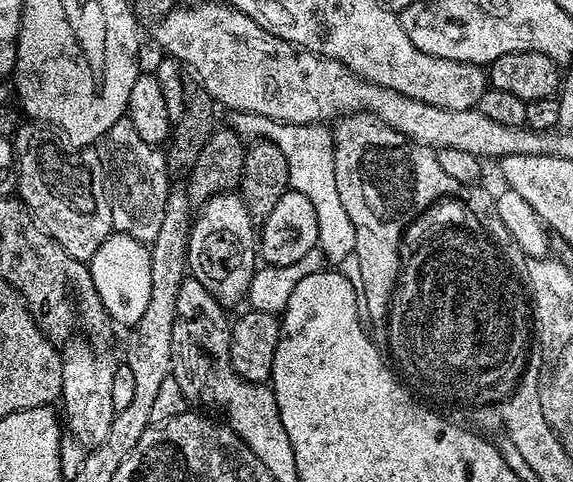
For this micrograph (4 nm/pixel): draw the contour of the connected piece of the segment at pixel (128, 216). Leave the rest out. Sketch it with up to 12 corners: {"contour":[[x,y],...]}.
{"contour":[[134,122],[98,142],[113,229],[158,238],[170,169]]}

